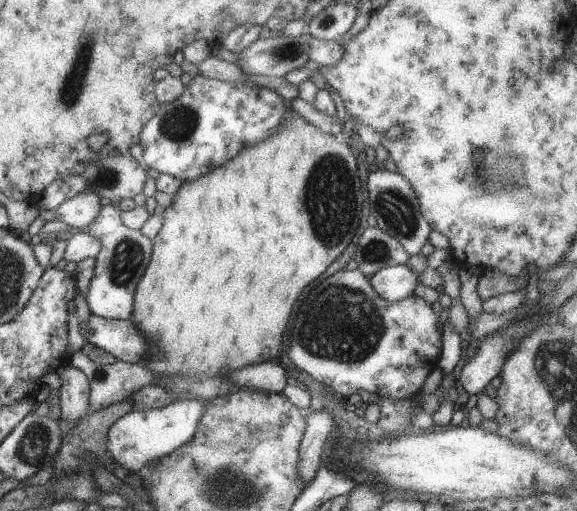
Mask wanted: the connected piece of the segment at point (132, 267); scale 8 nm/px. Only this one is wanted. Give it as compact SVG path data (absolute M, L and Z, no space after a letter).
M105 203L101 213L84 232L101 240L100 252L95 256L95 267L87 290L87 303L92 315L107 319L128 319L134 306L134 293L139 280L151 261L152 239L146 237L140 229L131 229L123 225L121 210L116 203Z

